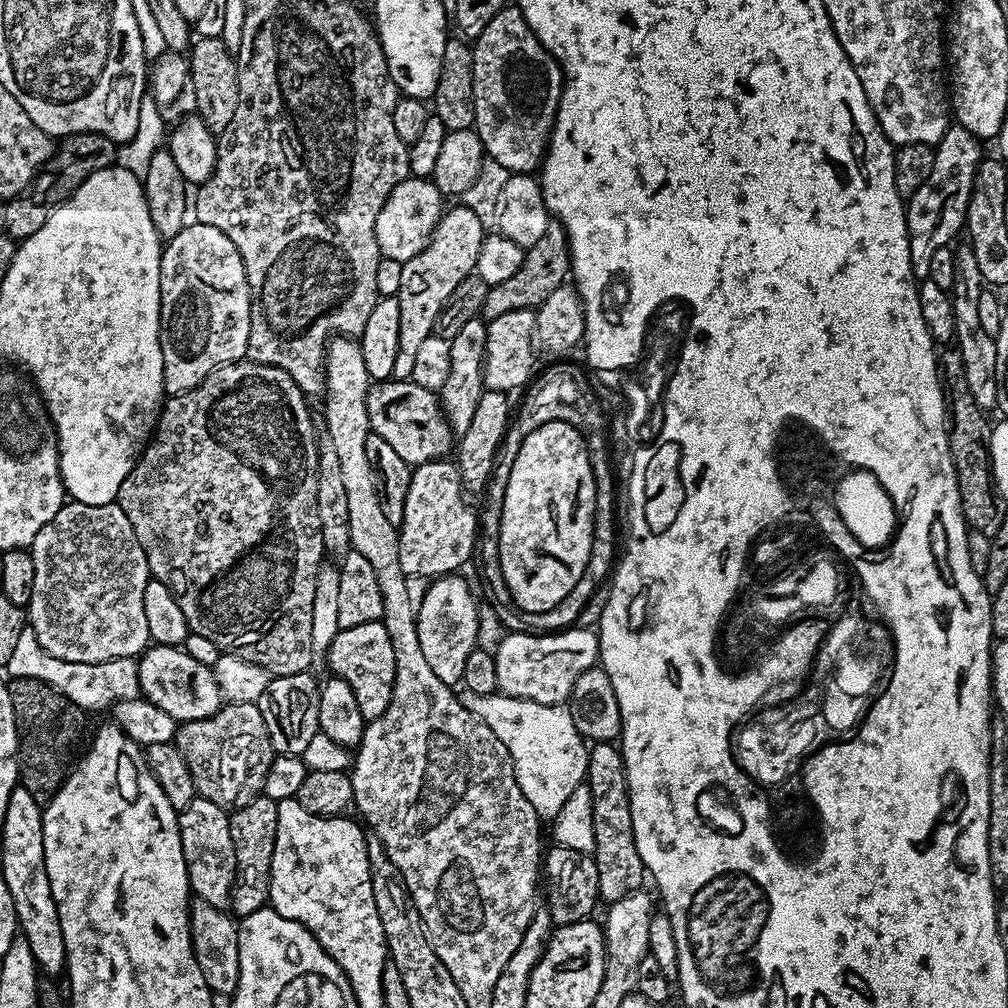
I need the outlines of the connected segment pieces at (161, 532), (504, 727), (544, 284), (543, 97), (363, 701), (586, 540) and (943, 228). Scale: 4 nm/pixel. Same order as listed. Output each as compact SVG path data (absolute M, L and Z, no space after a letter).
M247 358L237 360L234 364L224 364L189 392L168 396L163 401L152 439L139 453L136 465L130 474L126 474L126 482L122 482L116 495L116 500L126 512L126 517L130 518L134 532L146 552L151 579L162 582L172 591L178 606L182 606L182 614L186 614L188 631L202 634L202 638L210 638L210 642L214 642L221 653L241 656L246 662L262 665L272 676L307 672L314 663L310 618L314 610L318 570L325 563L326 549L318 522L317 433L312 432L312 416L308 413L307 402L305 393L300 391L294 378L290 378L290 374L278 366L266 366Z
M464 688L459 693L462 706L470 710L479 720L486 722L494 734L498 734L498 742L506 746L506 750L512 759L514 774L518 778L518 786L522 794L526 794L526 802L534 806L534 810L540 816L541 821L552 822L564 807L570 794L582 783L585 783L588 775L588 749L585 738L580 736L578 727L574 724L571 710L564 704L543 704L542 702L530 702L522 698L514 698L503 694L474 694L474 690Z
M549 219L546 234L532 248L524 253L522 266L506 282L493 284L489 287L488 297L484 303L482 313L485 321L498 318L498 314L510 314L510 310L526 310L539 308L554 290L558 290L569 279L572 267L572 252L568 249L568 232L562 227L559 220Z
M505 6L490 18L482 34L474 37L472 44L474 58L474 131L480 135L487 159L498 162L511 174L532 174L539 169L548 150L548 138L558 114L560 96L564 92L566 79L560 71L560 63L542 46L542 42L530 30L522 10Z
M375 620L362 626L341 628L334 642L330 642L326 663L331 675L350 682L350 690L354 690L354 698L358 698L358 710L362 710L364 721L386 714L386 706L390 706L394 694L396 663L392 639L384 623Z
M546 422L546 426L526 434L504 487L500 535L496 537L502 578L506 578L512 600L521 612L545 612L558 606L574 590L574 582L584 579L594 538L595 513L596 483L586 437L566 422Z
M953 123L942 134L935 144L934 170L930 170L930 178L918 186L918 190L906 200L906 215L908 217L908 241L910 242L910 262L917 277L927 277L930 270L930 258L934 253L949 247L951 236L961 235L968 218L970 194L974 186L974 174L982 159L980 153L981 137L975 136Z

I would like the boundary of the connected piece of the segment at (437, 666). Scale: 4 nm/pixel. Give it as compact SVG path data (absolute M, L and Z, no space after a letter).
M460 574L443 575L429 583L422 598L422 606L416 610L418 642L422 646L422 655L426 657L430 670L442 678L449 686L459 685L462 670L466 670L466 658L477 647L476 635L481 609L478 601L472 597L468 584Z

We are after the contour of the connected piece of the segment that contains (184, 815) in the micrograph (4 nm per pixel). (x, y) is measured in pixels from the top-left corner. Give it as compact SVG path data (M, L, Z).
M197 798L186 806L184 812L179 813L180 837L182 838L182 854L186 858L186 870L191 891L199 900L210 902L210 906L227 909L232 898L232 889L236 882L236 851L230 834L230 816L223 808L214 802Z

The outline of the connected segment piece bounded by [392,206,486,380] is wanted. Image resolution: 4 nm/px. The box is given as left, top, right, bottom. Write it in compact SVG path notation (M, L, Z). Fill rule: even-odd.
M463 206L452 209L449 207L437 222L428 245L416 257L402 263L402 282L395 295L400 303L400 321L398 355L394 361L392 379L407 380L411 377L418 349L427 336L433 335L442 306L450 298L450 294L454 294L458 282L475 273L478 250L482 250L485 235L486 227L473 210Z

